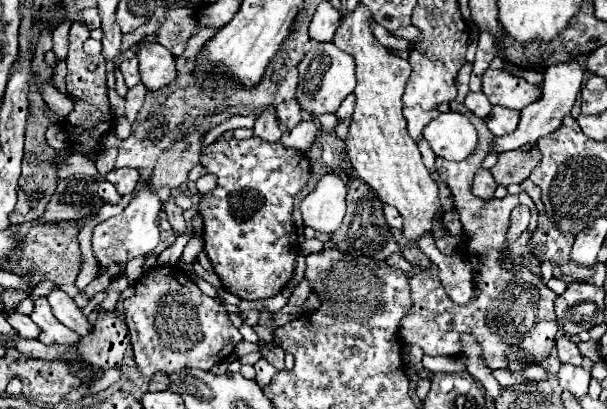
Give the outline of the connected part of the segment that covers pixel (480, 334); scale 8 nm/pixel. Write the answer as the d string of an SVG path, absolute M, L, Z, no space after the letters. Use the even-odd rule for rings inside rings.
M449 102L449 104L439 106L439 112L447 111L465 114L471 124L477 128L477 134L479 134L477 148L469 158L465 158L461 162L449 162L443 158L435 160L435 168L437 168L441 180L447 182L447 186L453 194L453 200L455 200L455 208L461 214L465 234L469 236L465 256L471 262L471 268L475 274L473 286L475 286L475 290L479 290L479 296L473 298L465 306L453 304L439 282L437 266L431 266L429 272L415 274L411 278L411 300L413 300L411 312L405 316L405 320L401 324L401 338L407 344L421 346L423 352L429 356L457 356L457 354L461 354L459 334L469 332L481 344L483 360L491 370L507 368L507 364L509 364L507 356L517 350L523 352L523 356L527 356L529 364L541 364L551 354L551 350L555 346L557 318L553 312L553 302L555 302L557 294L551 292L539 276L535 276L527 268L523 268L521 260L519 260L521 256L529 254L527 244L529 244L531 232L537 228L537 208L529 200L527 194L505 196L503 200L497 200L497 198L481 200L471 194L471 180L473 180L477 168L481 166L483 158L489 154L491 140L495 136L489 132L487 122L473 116L473 113L469 112L463 104ZM517 204L523 204L531 210L531 222L529 222L529 228L513 244L509 244L507 242L509 214ZM505 258L511 260L513 270L501 268L501 262Z

